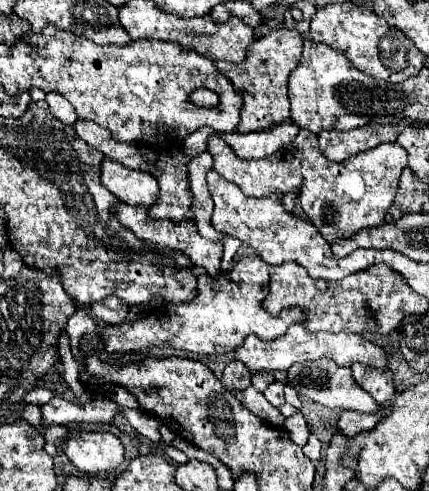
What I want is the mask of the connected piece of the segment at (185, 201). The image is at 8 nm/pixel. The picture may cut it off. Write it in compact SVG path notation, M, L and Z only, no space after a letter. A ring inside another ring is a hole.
M78 119L74 123L74 131L76 135L86 141L90 147L102 151L108 159L114 159L122 165L126 165L128 169L138 169L138 171L148 171L152 177L156 177L158 185L160 185L160 195L158 201L148 209L148 215L152 219L170 219L174 223L180 221L194 221L194 213L192 213L192 191L190 191L190 183L188 183L188 163L190 157L182 153L180 143L176 141L166 141L166 143L154 143L154 145L144 145L144 143L118 143L112 139L112 135L108 133L108 129L100 127L94 121L82 121Z

